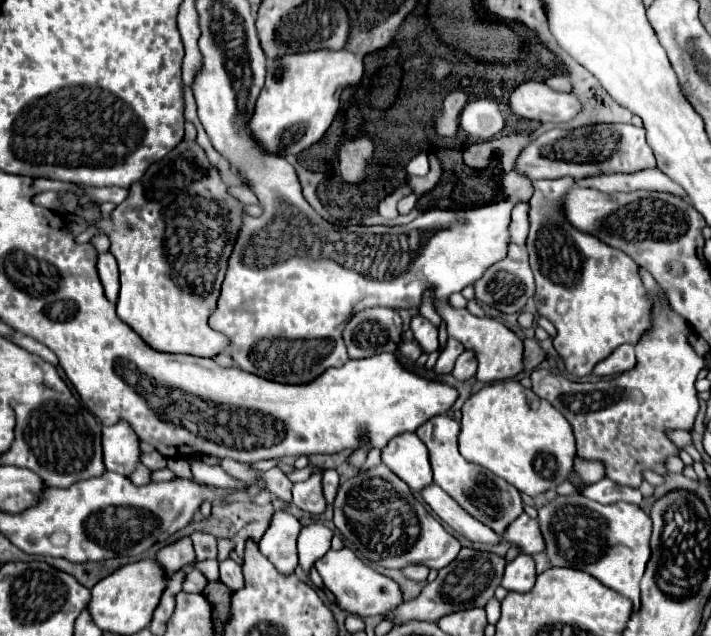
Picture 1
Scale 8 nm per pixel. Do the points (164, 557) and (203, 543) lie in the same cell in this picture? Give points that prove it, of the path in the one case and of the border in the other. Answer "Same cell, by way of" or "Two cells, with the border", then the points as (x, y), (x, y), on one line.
Two cells, with the border (189, 537), (193, 542), (193, 547), (196, 553), (196, 562)

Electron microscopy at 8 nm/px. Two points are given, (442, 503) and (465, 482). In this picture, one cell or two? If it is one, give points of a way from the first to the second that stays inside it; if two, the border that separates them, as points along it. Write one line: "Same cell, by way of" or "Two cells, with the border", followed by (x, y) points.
Two cells, with the border (433, 483), (440, 486), (446, 494), (449, 494), (470, 516), (479, 520), (482, 524), (490, 526), (501, 537)

